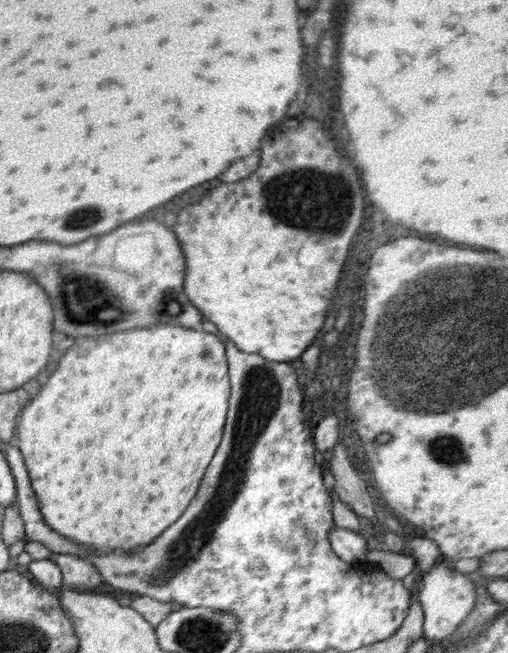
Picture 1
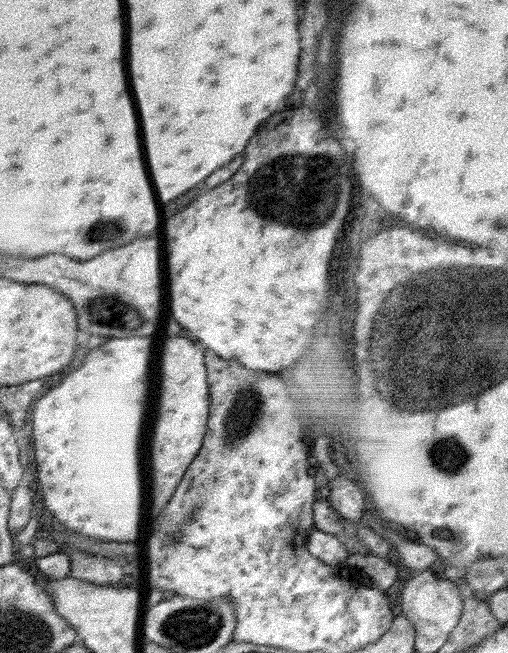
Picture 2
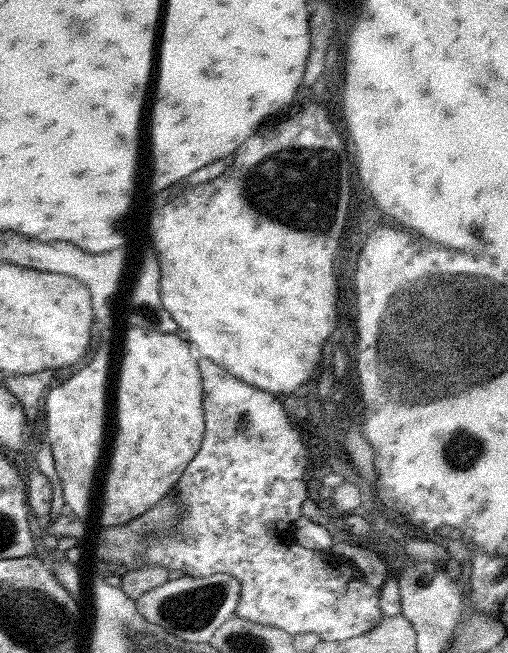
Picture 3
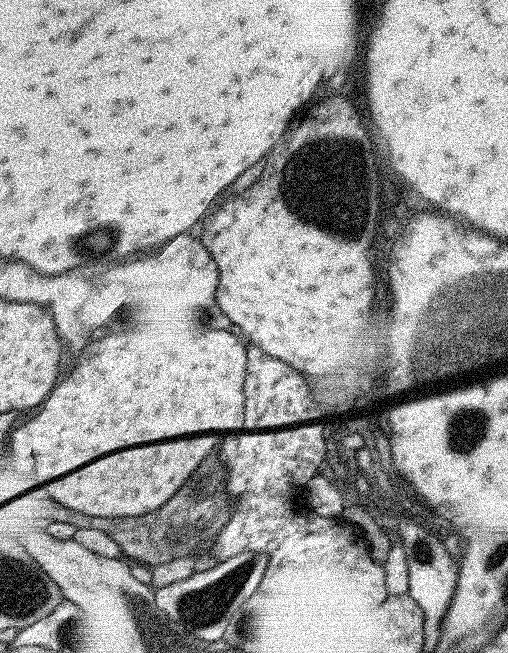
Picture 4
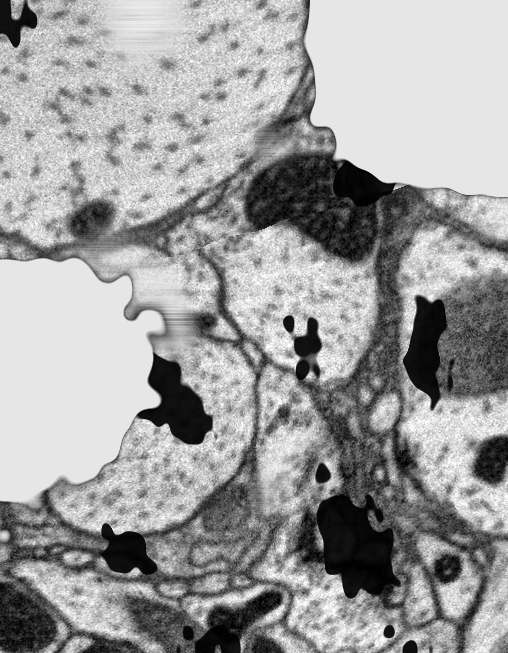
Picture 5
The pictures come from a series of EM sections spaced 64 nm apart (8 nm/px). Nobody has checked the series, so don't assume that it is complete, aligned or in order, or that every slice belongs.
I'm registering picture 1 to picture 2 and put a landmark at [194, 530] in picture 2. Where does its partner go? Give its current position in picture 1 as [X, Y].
[211, 532]

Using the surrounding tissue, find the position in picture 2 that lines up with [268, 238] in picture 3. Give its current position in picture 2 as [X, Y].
[271, 242]

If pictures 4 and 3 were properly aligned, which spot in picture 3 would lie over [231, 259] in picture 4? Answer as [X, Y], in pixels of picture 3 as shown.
[179, 256]

